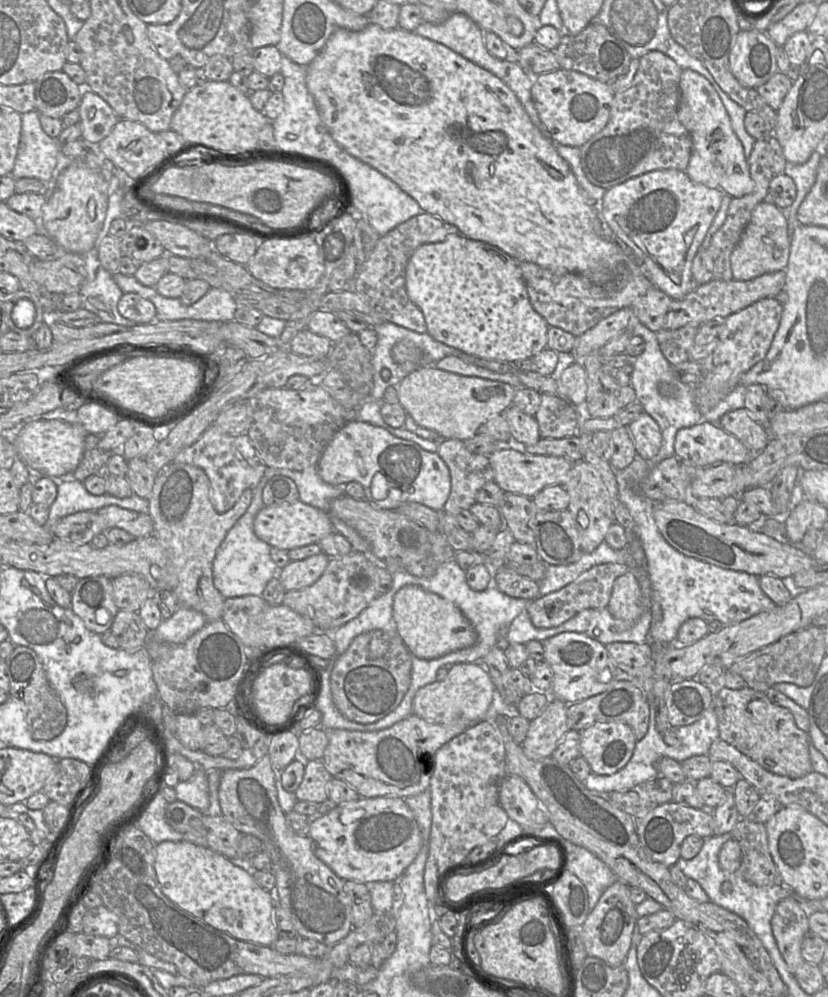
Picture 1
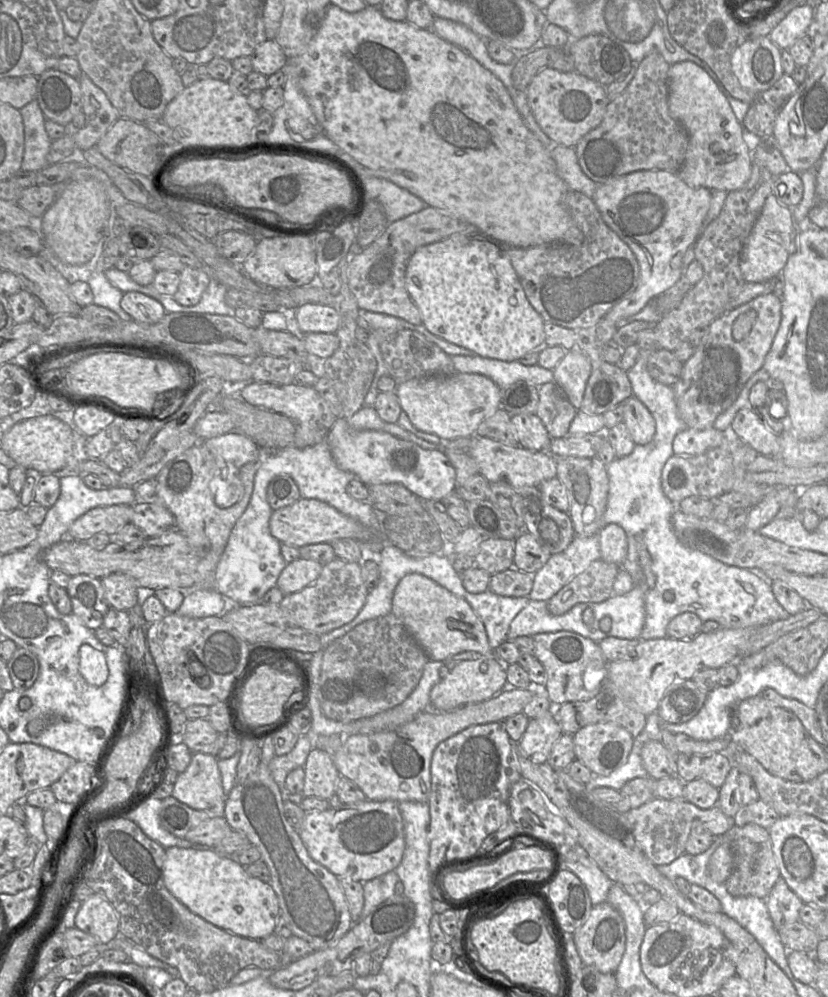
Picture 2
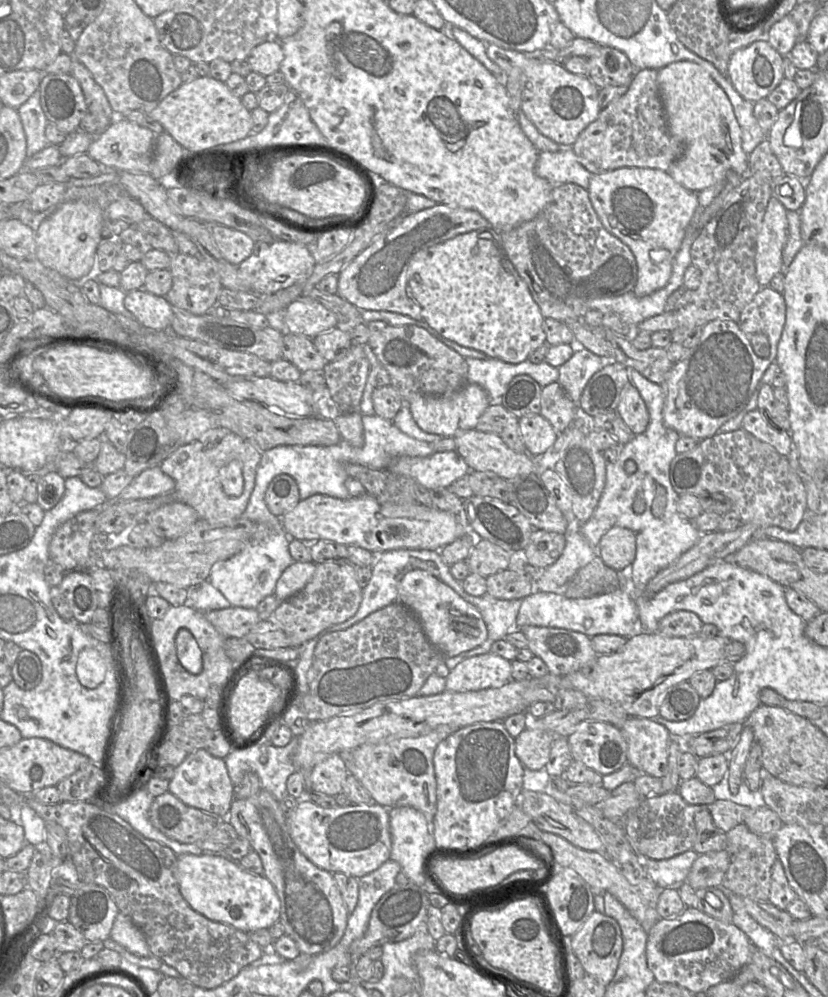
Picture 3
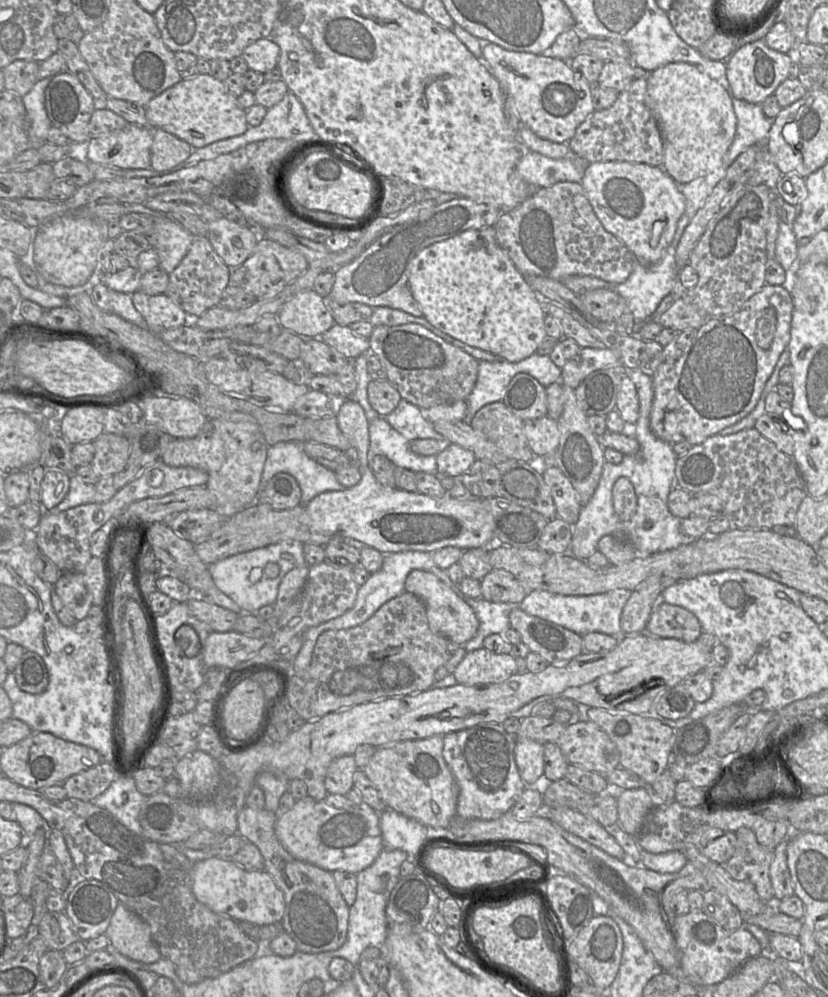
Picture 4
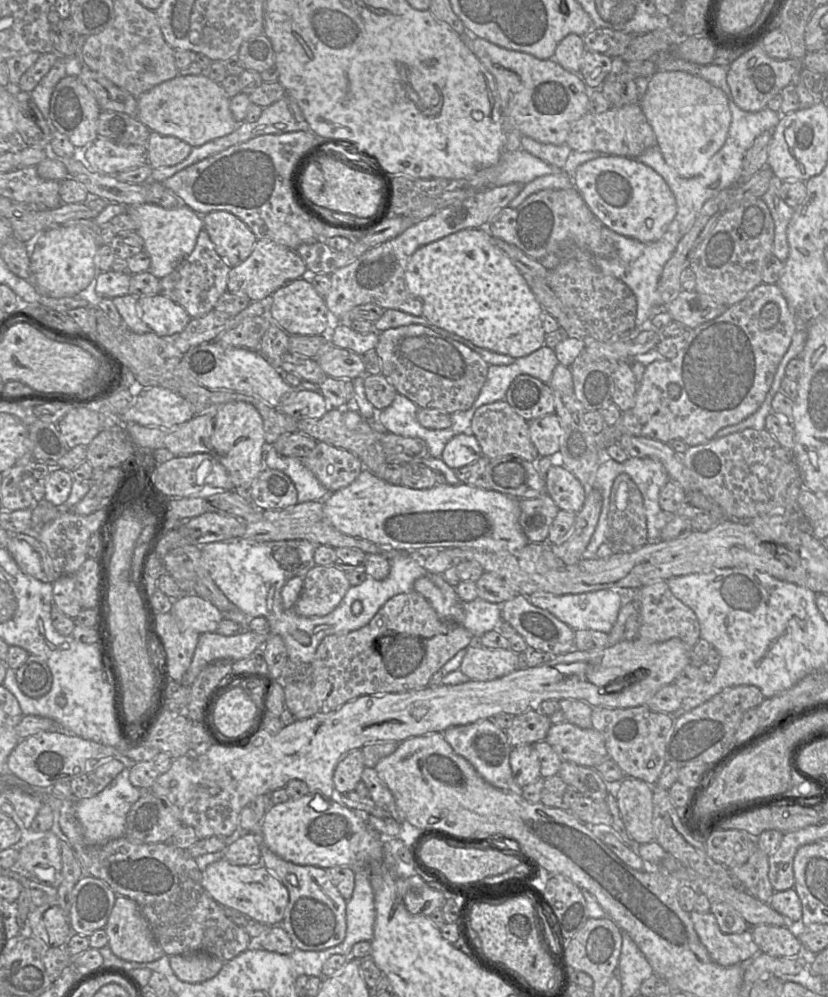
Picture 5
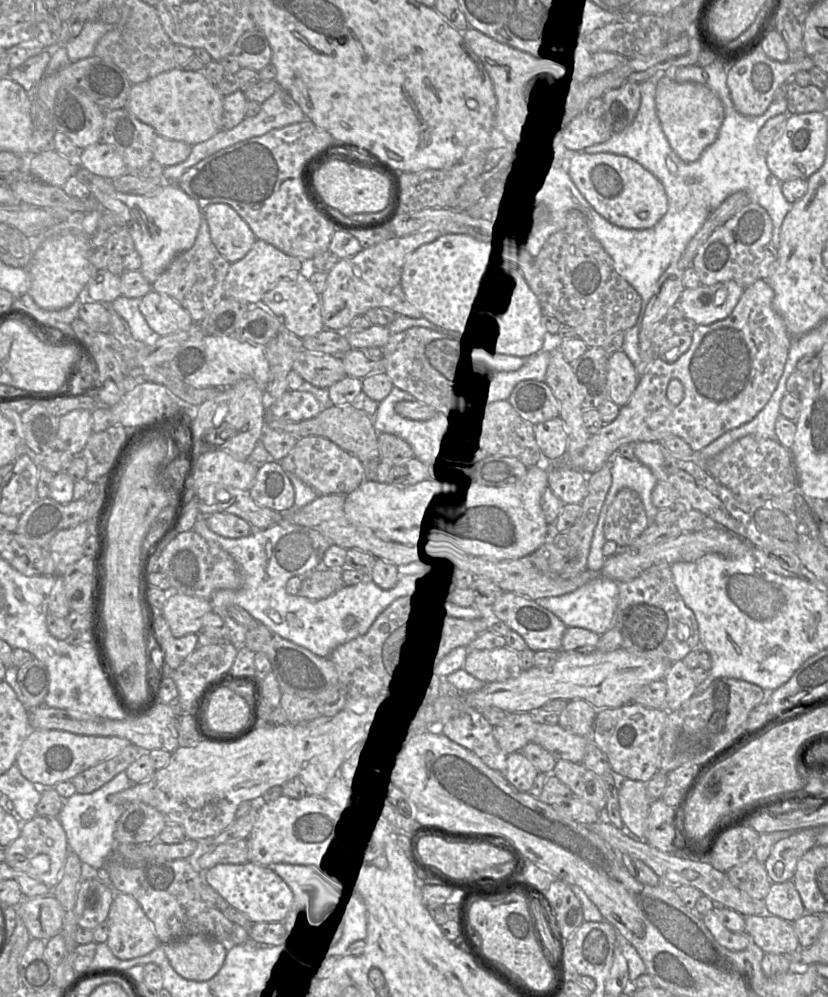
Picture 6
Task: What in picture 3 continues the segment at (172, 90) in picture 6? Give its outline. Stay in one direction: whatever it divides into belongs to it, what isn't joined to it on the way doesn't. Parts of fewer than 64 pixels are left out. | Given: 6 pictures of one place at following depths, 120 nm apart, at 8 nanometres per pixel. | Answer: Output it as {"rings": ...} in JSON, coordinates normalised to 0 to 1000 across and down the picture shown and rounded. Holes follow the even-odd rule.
{"rings":[[[239,77],[220,83],[216,88],[199,97],[179,116],[196,125],[198,131],[225,151],[243,151],[262,145],[295,139],[303,133],[304,115],[283,96],[272,82],[256,77]]]}

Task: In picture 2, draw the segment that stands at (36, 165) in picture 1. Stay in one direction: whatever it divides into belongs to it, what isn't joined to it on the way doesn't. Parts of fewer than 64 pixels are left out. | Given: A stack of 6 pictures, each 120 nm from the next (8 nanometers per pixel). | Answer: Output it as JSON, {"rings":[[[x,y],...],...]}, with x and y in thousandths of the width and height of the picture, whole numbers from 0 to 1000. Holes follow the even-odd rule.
{"rings":[[[45,99],[24,109],[29,125],[27,172],[46,173],[58,166],[57,155],[63,140],[54,130],[53,116]]]}

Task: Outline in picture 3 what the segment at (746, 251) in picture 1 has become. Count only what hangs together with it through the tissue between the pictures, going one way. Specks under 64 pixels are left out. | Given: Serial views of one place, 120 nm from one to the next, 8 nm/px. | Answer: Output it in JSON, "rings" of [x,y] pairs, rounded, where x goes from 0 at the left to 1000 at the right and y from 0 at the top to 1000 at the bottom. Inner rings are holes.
{"rings":[[[932,196],[913,241],[913,280],[919,288],[946,272],[946,250],[952,242],[950,210]]]}

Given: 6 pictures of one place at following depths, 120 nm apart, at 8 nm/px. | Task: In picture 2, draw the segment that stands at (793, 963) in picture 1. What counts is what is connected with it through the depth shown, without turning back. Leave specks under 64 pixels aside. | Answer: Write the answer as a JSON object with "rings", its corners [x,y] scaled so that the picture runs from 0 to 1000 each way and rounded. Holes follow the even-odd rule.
{"rings":[[[944,880],[936,886],[925,904],[929,918],[938,934],[966,924],[965,915],[971,906]]]}

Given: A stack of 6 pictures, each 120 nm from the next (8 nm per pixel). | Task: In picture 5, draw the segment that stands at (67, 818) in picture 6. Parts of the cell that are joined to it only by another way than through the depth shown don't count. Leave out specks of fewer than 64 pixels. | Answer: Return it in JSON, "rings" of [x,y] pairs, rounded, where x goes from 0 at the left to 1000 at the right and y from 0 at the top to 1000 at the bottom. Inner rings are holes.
{"rings":[[[151,769],[121,795],[110,800],[92,803],[92,820],[106,849],[122,849],[136,842],[151,839],[152,819],[159,807],[174,793],[161,788],[156,782],[157,771]]]}

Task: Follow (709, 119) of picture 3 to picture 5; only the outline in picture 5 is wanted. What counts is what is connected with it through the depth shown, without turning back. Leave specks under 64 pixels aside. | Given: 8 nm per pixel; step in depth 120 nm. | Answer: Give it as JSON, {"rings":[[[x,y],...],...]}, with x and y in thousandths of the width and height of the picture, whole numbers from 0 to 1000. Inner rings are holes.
{"rings":[[[792,71],[784,77],[780,93],[773,106],[786,125],[803,162],[824,179],[848,175],[859,158],[877,142],[884,115],[877,94],[844,76],[827,71]]]}

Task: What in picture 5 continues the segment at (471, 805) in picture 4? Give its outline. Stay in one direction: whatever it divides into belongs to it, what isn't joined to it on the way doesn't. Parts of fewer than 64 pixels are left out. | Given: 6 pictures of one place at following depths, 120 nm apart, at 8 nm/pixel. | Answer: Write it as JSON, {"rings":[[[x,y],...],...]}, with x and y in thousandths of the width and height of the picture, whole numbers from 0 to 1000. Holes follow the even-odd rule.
{"rings":[[[580,721],[572,725],[548,728],[535,734],[537,742],[547,753],[562,760],[576,775],[594,788],[606,792],[629,792],[623,790],[616,769],[616,747],[610,733],[600,729],[593,721]]]}

